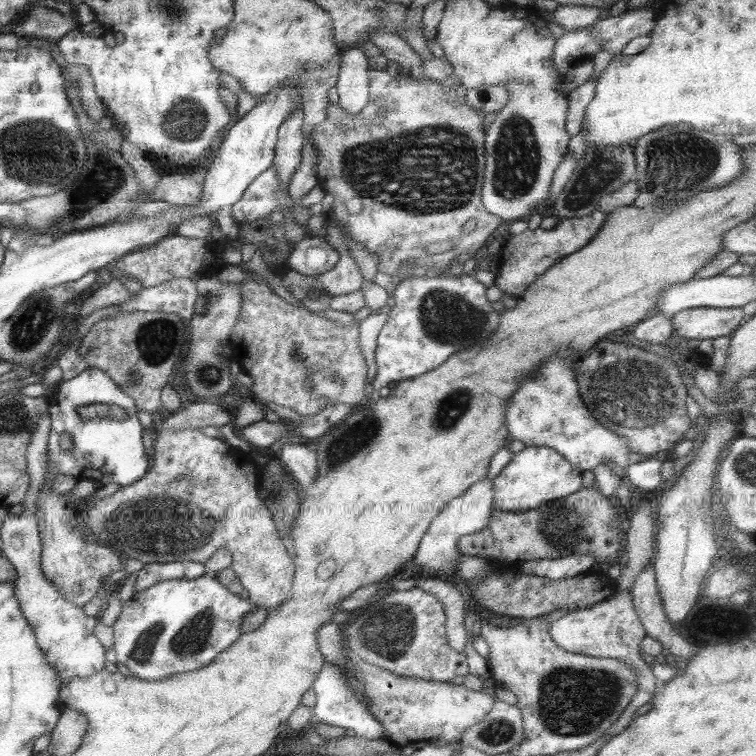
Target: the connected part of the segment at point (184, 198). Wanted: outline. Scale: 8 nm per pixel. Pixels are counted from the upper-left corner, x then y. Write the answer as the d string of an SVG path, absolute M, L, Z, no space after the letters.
M206 165L190 171L181 171L169 175L161 175L155 183L155 187L149 191L147 201L161 200L173 206L184 207L195 205L201 193L203 177L207 171Z

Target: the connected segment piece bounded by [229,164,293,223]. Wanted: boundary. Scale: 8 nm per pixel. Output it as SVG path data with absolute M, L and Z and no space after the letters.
M272 164L247 185L241 198L230 206L229 216L235 223L253 222L258 218L265 218L277 208L288 210L291 206L293 201L287 191L281 189L275 165Z

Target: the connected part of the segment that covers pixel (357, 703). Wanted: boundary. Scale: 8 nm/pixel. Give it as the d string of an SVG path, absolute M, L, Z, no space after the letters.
M322 663L321 668L315 674L315 679L311 683L311 692L315 694L315 705L310 708L313 722L321 722L327 726L336 726L353 731L353 737L365 739L381 739L381 722L367 710L365 701L361 700L352 682L347 681L343 675L342 668L331 663Z

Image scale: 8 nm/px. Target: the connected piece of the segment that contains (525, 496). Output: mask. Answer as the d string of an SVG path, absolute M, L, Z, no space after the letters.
M525 447L512 454L506 466L490 480L493 507L502 512L521 513L546 503L562 499L582 489L581 476L577 468L564 460L557 452L546 447Z

